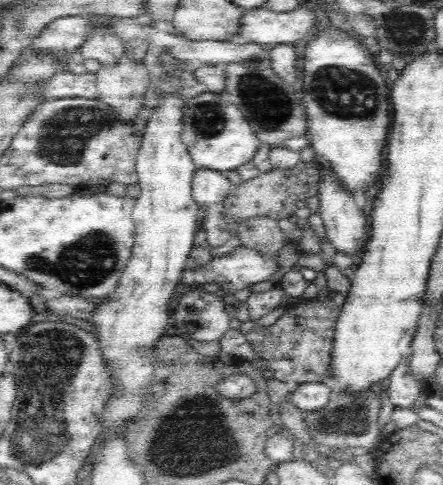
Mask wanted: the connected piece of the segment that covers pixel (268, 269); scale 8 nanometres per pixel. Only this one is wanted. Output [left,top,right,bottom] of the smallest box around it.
[179,246,278,293]

